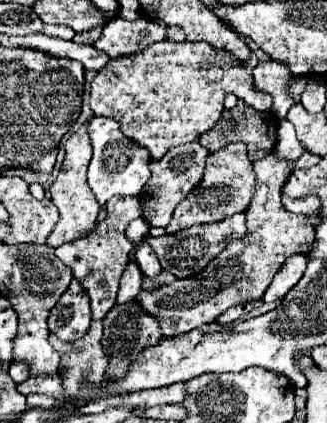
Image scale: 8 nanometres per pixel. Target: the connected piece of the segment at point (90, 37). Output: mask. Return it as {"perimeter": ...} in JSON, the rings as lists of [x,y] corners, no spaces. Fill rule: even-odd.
{"perimeter":[[[98,26],[98,28],[94,28],[94,30],[88,30],[88,32],[80,32],[80,34],[76,34],[72,40],[74,42],[78,42],[78,44],[94,44],[98,38],[100,38],[100,32],[102,32],[102,26]]]}

